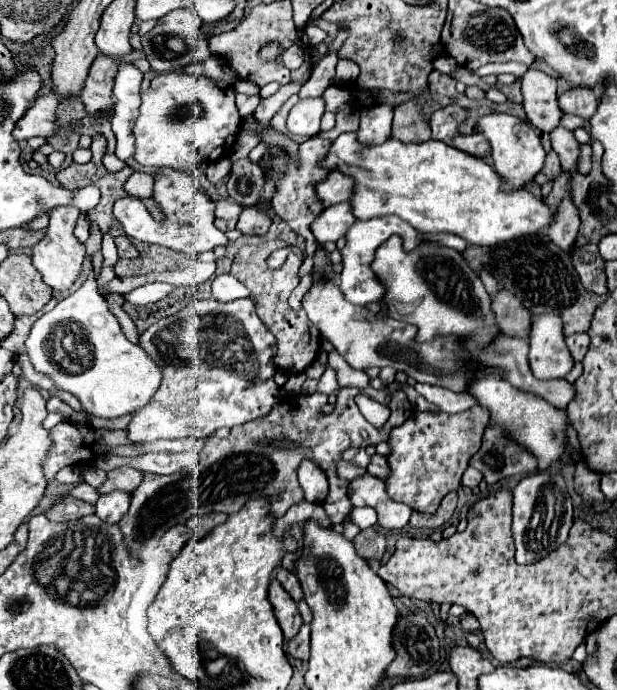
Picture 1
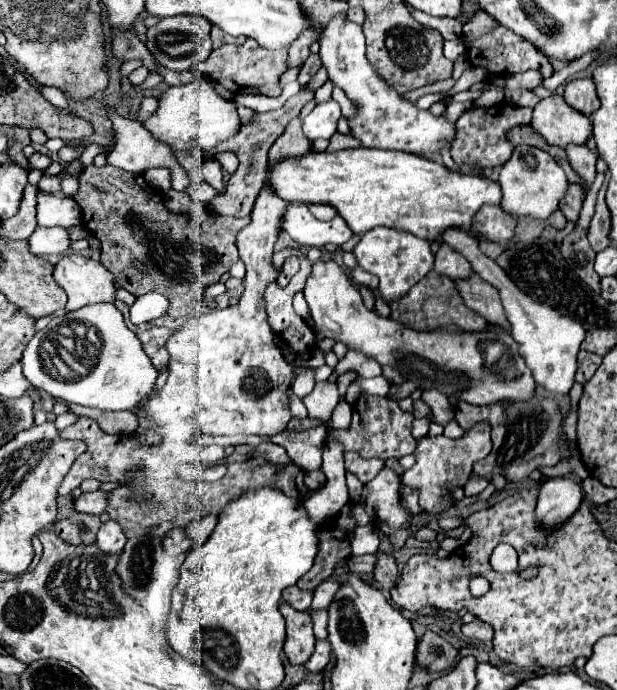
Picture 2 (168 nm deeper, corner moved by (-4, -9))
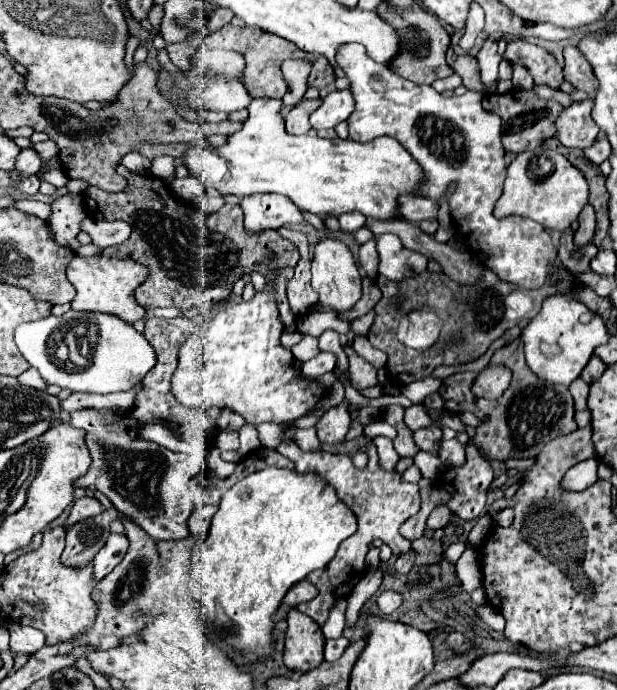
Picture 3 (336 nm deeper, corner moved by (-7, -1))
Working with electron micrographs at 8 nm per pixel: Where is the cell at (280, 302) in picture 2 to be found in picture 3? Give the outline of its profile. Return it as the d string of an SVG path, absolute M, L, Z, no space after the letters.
M279 228L279 234L283 238L287 238L289 242L293 242L299 252L301 258L295 266L295 276L289 280L287 284L287 298L289 298L289 308L291 312L299 318L303 314L309 314L311 306L317 304L317 294L311 288L311 258L309 258L309 246L307 246L307 238L297 232L297 230L289 230L289 228Z

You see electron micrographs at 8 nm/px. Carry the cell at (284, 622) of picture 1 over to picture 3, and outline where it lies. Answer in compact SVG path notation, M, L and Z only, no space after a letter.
M297 608L287 610L287 640L285 640L285 666L305 672L323 660L325 636L313 618Z

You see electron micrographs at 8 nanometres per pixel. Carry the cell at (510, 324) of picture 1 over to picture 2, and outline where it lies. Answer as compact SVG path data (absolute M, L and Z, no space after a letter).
M472 274L466 280L458 280L456 288L468 308L482 314L490 324L510 330L510 322L506 320L498 290L494 286L486 284L482 278L478 278L478 274Z

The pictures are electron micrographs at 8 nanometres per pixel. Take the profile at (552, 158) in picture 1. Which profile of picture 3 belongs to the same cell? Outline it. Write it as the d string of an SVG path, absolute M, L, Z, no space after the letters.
M585 204L579 218L579 228L575 230L575 244L577 246L585 246L587 242L591 242L593 234L595 234L595 212L591 204Z

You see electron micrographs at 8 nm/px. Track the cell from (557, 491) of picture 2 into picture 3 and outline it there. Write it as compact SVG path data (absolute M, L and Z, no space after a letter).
M589 458L589 460L583 460L583 462L575 464L563 476L561 488L567 490L567 492L575 492L575 490L581 492L581 490L589 488L597 480L597 466L599 466L597 458Z

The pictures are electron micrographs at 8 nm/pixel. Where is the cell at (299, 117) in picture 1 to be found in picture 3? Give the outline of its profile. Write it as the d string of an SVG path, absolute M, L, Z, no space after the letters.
M333 90L323 98L323 104L311 114L311 126L315 130L335 128L341 120L349 118L351 110L353 96L349 96L349 90Z

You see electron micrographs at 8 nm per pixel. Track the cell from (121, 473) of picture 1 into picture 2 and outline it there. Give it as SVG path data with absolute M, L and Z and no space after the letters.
M100 490L82 494L80 498L76 498L74 508L76 508L76 512L84 512L84 514L100 516L100 514L106 510L106 496L108 496L108 494L100 492Z

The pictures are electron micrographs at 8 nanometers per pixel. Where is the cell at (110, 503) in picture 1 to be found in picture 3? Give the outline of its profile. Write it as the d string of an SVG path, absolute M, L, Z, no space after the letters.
M115 532L109 534L105 546L95 554L95 560L93 560L97 580L107 576L111 572L111 568L121 562L121 558L127 552L127 546L129 546L129 540L125 534L115 534Z

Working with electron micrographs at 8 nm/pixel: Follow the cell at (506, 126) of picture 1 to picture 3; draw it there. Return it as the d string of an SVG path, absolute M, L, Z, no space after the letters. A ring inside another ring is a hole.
M537 148L517 154L515 160L507 166L505 190L497 200L495 216L501 218L507 214L517 214L531 218L549 230L567 230L569 224L579 216L583 204L587 204L587 194L589 188L583 174L565 156L549 148ZM537 162L551 162L551 170L547 170L547 176L543 180L537 178L539 174L545 174L541 172L541 168L537 168Z

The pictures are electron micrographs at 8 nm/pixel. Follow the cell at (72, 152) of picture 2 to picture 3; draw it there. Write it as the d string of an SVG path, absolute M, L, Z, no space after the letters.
M48 139L44 142L34 144L34 149L39 152L42 162L56 156L59 152L57 145L52 140Z

